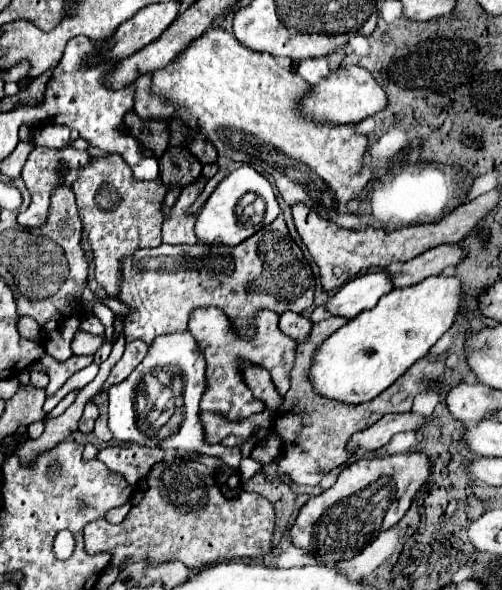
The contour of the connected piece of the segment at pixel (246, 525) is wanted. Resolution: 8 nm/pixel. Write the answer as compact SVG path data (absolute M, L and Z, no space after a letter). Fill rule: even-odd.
M160 461L150 469L146 483L148 489L144 493L144 499L130 509L124 523L112 525L106 519L98 519L86 525L84 541L88 553L94 555L98 551L108 551L112 553L112 565L118 565L120 569L142 559L150 559L154 563L182 561L188 569L200 569L224 559L264 557L272 551L270 543L276 519L272 503L256 493L242 493L236 499L226 499L224 495L220 495L220 487L216 485L212 469L202 465L200 461Z

